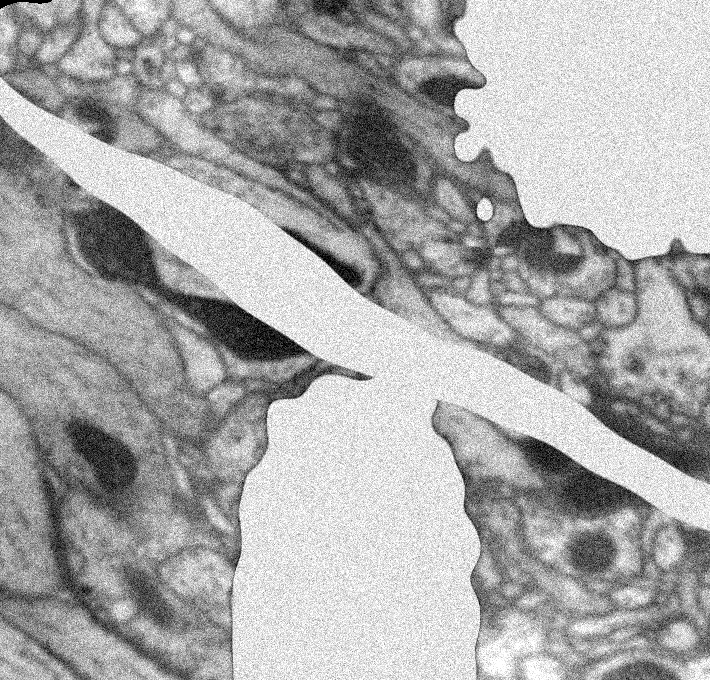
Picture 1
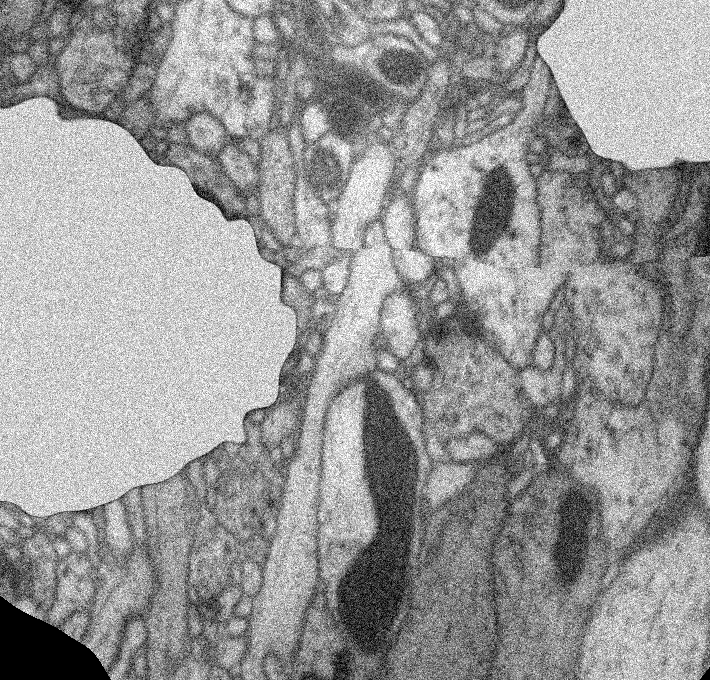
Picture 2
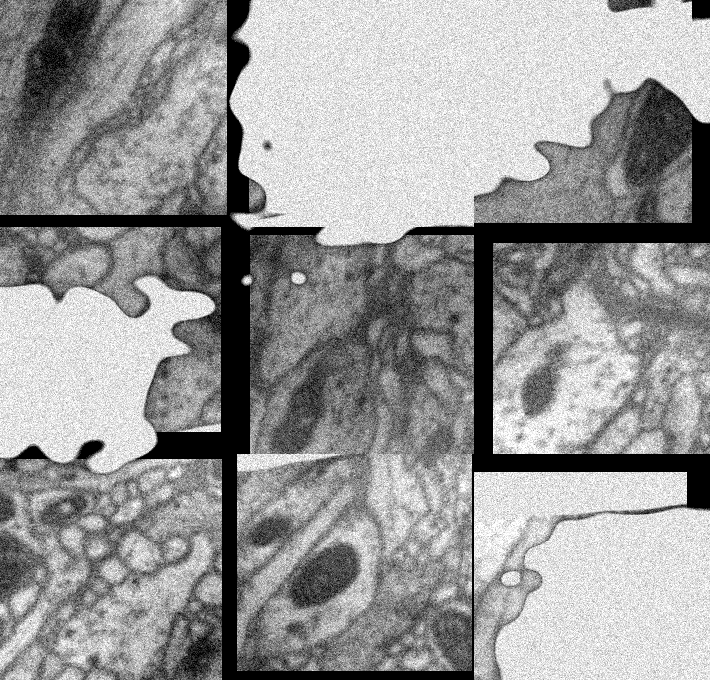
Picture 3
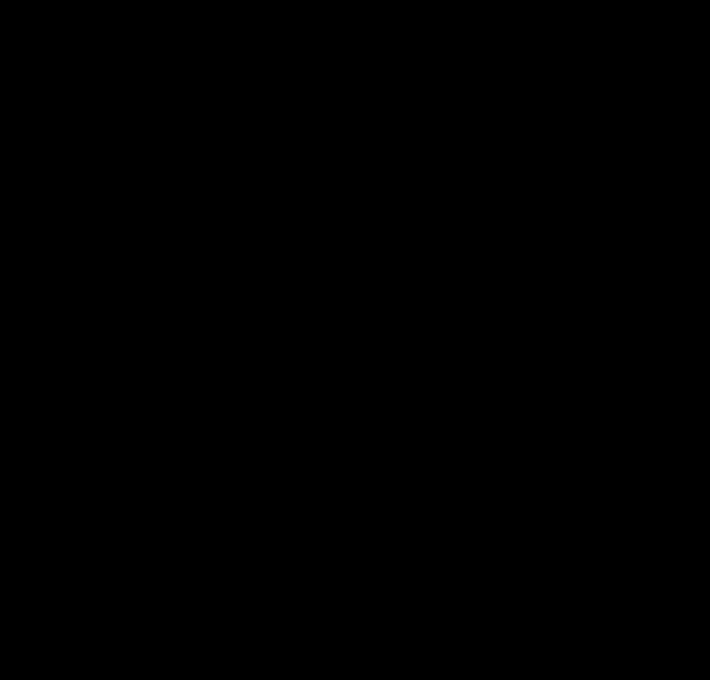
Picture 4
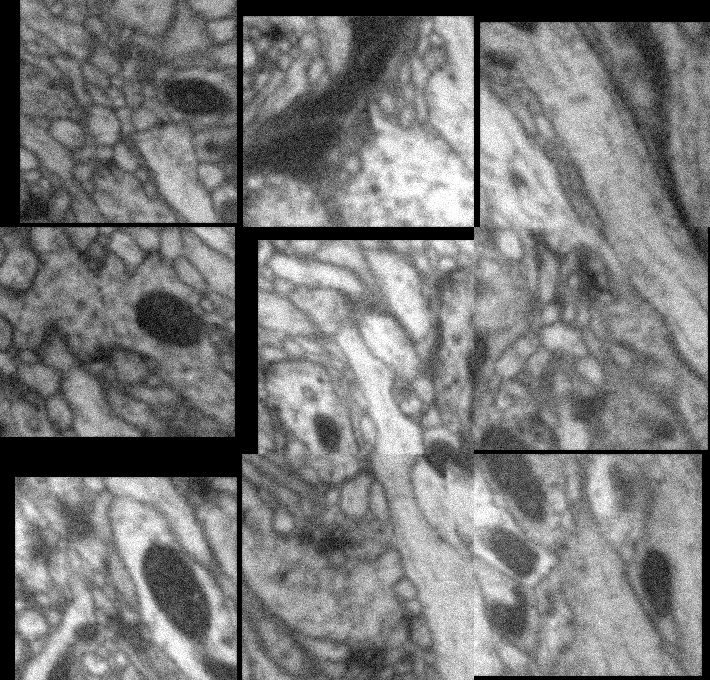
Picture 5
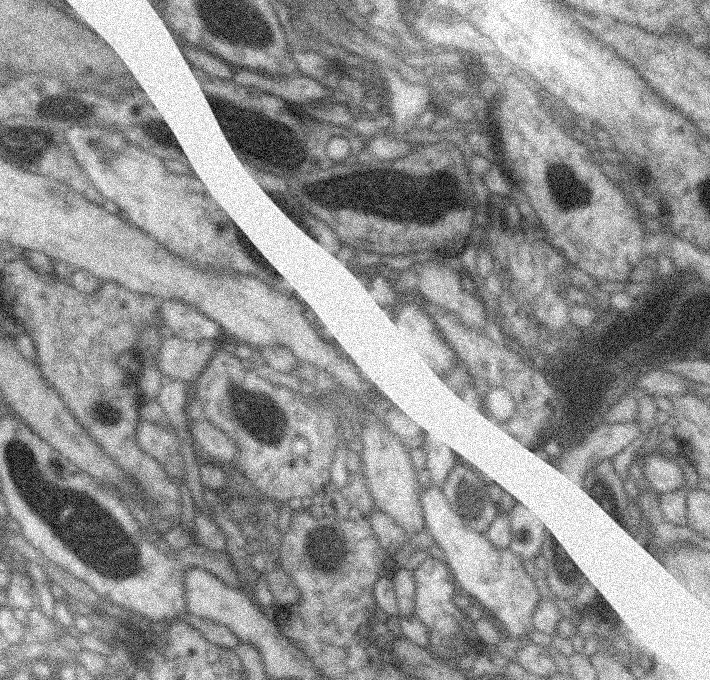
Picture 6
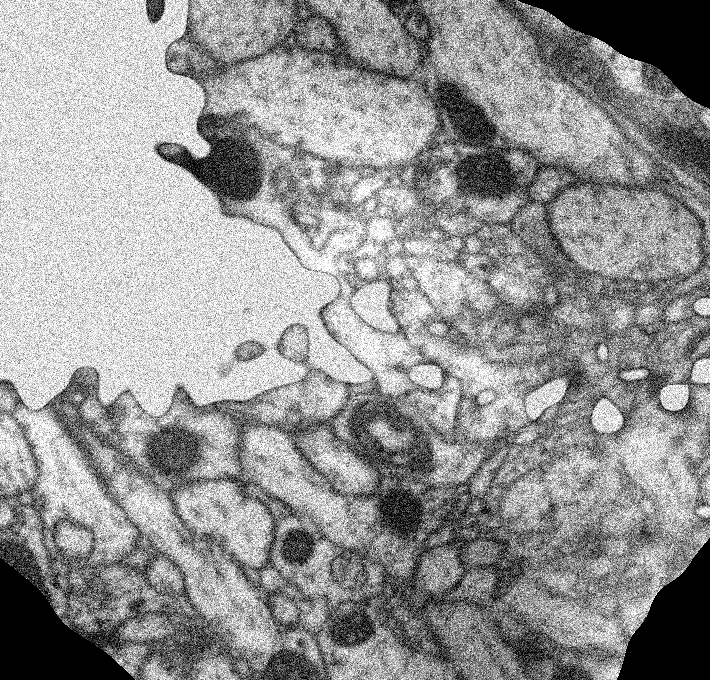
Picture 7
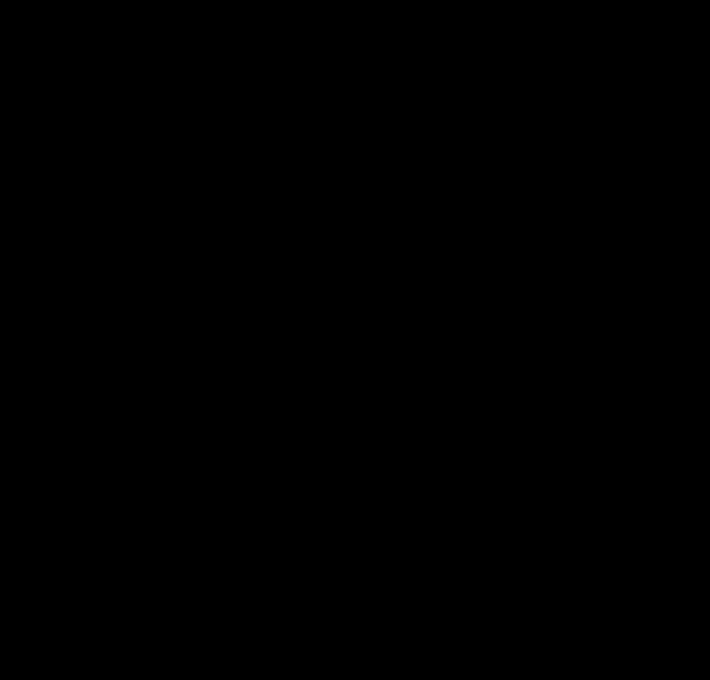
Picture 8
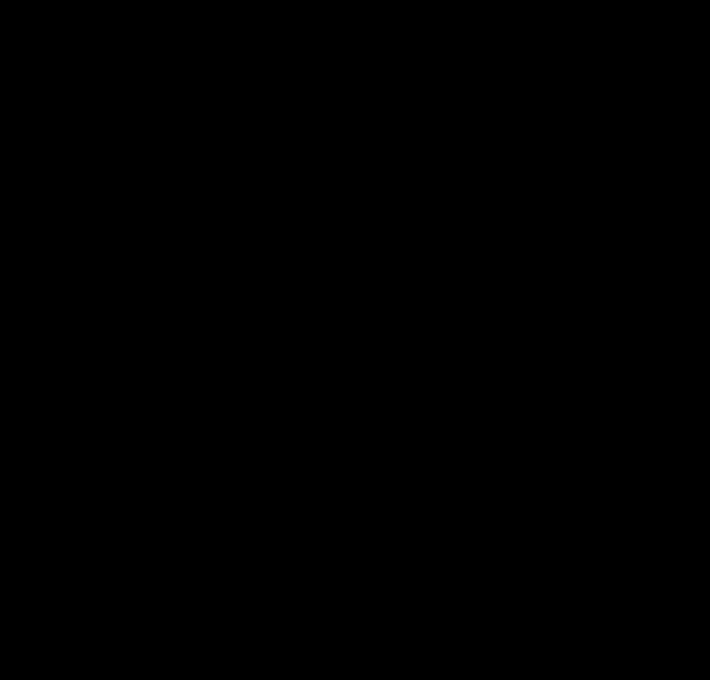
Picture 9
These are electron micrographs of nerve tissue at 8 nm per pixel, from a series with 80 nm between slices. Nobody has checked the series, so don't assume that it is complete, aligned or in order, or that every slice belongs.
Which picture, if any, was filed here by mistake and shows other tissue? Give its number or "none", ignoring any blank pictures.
7

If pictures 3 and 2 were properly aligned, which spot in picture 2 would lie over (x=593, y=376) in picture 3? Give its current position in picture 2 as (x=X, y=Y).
(x=456, y=191)

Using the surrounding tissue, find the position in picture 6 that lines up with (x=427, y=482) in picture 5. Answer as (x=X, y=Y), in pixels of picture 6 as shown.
(x=227, y=268)

